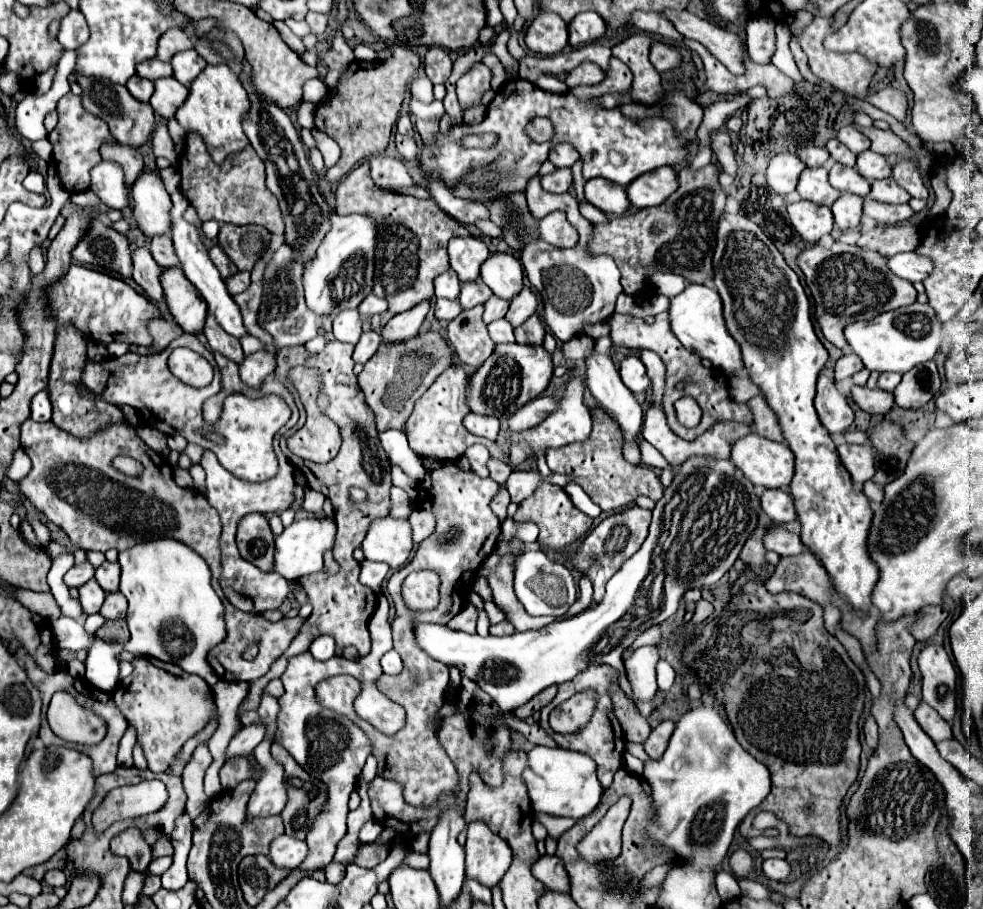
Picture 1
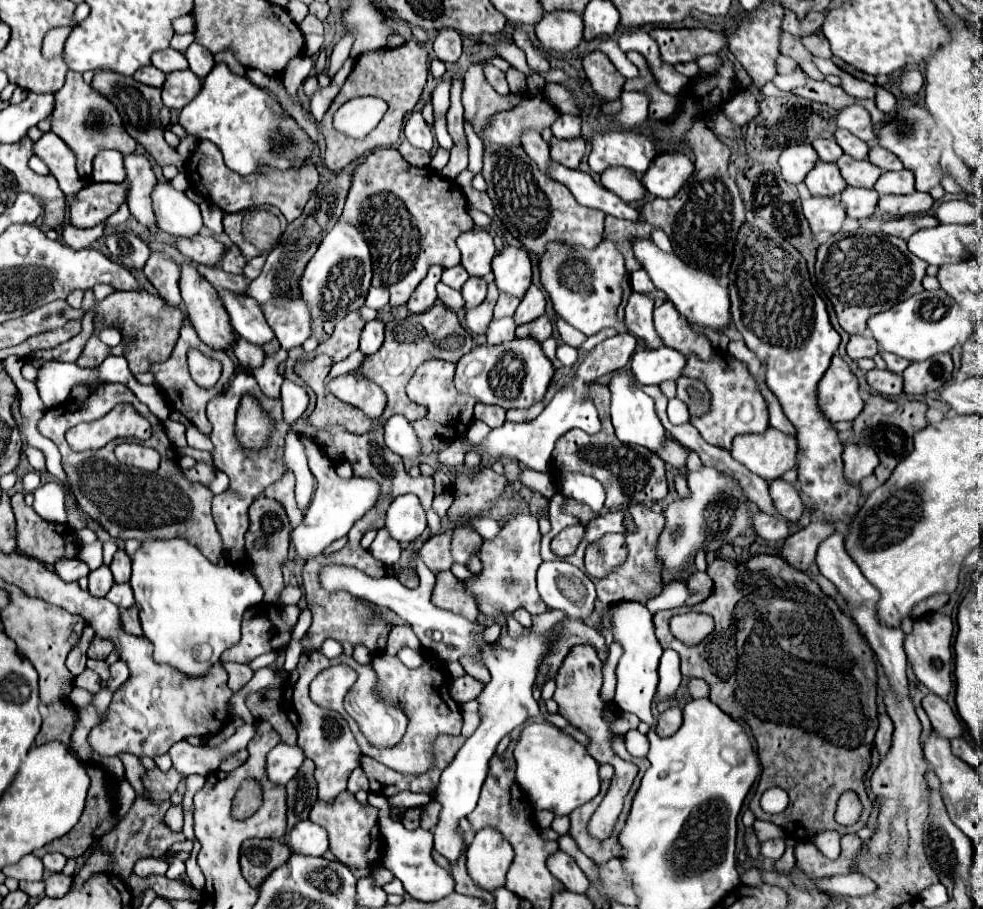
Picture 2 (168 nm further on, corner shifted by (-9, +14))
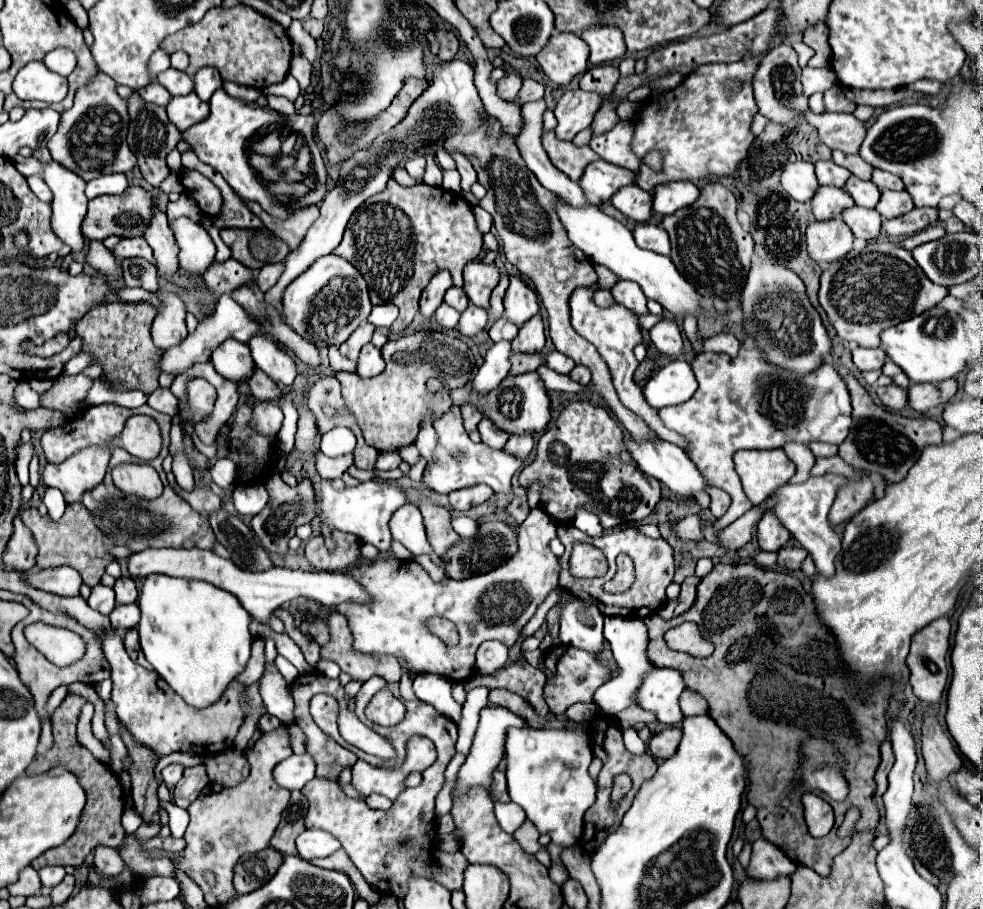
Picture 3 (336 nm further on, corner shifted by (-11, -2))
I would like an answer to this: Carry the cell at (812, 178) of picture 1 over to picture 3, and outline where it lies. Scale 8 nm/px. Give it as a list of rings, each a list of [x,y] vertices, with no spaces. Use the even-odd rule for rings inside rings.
[[[821,186],[811,200],[811,206],[815,220],[831,220],[831,218],[839,218],[841,212],[855,206],[855,202],[851,200],[851,196],[847,196],[843,188]]]

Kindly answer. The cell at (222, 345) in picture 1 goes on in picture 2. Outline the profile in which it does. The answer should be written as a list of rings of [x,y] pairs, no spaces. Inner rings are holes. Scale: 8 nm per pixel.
[[[235,336],[233,354],[237,356],[241,368],[245,368],[245,370],[261,366],[263,358],[265,358],[265,352],[257,344],[249,344],[247,340],[241,340],[241,336]]]

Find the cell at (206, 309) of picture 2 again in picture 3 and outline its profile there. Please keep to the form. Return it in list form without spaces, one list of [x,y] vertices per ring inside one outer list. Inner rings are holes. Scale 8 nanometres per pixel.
[[[225,340],[223,346],[219,346],[213,352],[211,362],[223,378],[237,382],[237,384],[247,382],[251,378],[251,372],[255,372],[251,350],[247,348],[247,344],[241,344],[237,340]]]

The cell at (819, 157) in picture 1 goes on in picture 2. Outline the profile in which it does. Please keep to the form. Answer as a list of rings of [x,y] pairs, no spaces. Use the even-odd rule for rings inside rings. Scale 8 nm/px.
[[[817,138],[813,140],[813,148],[817,150],[819,154],[819,160],[825,160],[825,162],[837,162],[837,158],[843,154],[841,146],[833,140],[833,138]]]

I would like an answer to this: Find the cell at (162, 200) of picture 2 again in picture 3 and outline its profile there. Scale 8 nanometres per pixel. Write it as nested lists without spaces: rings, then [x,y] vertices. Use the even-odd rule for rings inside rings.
[[[179,218],[171,224],[175,240],[181,248],[179,262],[181,270],[191,276],[203,276],[203,272],[215,262],[215,244],[207,230],[187,218]]]

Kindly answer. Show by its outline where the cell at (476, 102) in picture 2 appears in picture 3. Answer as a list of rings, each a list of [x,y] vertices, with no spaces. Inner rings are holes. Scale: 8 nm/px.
[[[479,128],[477,132],[473,134],[453,134],[451,138],[445,140],[443,148],[447,154],[463,154],[467,156],[471,162],[473,162],[473,168],[479,176],[479,182],[487,188],[487,212],[493,216],[493,226],[499,234],[499,238],[503,240],[503,250],[505,250],[505,256],[507,260],[519,268],[519,272],[523,276],[527,276],[533,284],[535,284],[535,290],[543,302],[543,306],[547,308],[547,314],[549,314],[549,332],[551,332],[551,338],[553,338],[553,344],[555,348],[573,358],[575,364],[583,364],[591,370],[591,384],[593,388],[597,390],[597,394],[603,398],[605,406],[617,416],[617,420],[625,426],[625,430],[635,438],[635,440],[661,440],[659,436],[655,436],[655,432],[651,432],[651,428],[647,428],[647,424],[643,424],[643,420],[639,420],[639,416],[635,416],[635,412],[631,412],[629,408],[623,408],[617,392],[615,392],[615,386],[611,382],[611,374],[609,374],[609,368],[607,364],[603,362],[603,358],[599,356],[599,352],[595,350],[595,346],[591,346],[583,336],[579,336],[573,326],[571,326],[571,314],[569,314],[569,296],[573,292],[573,288],[579,288],[579,286],[591,286],[597,282],[597,274],[593,270],[593,264],[591,260],[587,260],[587,256],[575,248],[571,244],[571,240],[567,238],[567,232],[559,220],[559,216],[555,214],[555,196],[551,192],[547,192],[539,180],[533,176],[533,172],[525,166],[513,138],[503,138],[503,140],[493,140],[487,136],[485,132],[487,128]]]

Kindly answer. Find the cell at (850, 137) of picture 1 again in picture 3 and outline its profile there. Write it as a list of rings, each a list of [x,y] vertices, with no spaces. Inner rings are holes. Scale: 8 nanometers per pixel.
[[[807,110],[803,112],[803,117],[817,128],[821,142],[831,150],[841,150],[845,154],[859,152],[859,146],[865,138],[865,124],[859,122],[853,114],[813,114],[811,110]]]

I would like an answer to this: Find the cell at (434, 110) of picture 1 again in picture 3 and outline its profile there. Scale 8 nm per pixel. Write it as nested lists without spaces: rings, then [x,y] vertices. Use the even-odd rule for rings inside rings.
[[[445,170],[443,172],[443,188],[451,190],[451,192],[461,192],[461,178],[457,170]]]

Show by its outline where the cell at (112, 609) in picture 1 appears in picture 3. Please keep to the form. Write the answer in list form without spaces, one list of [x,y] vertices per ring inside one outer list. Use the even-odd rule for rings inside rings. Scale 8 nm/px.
[[[119,604],[111,614],[109,614],[109,620],[111,620],[111,626],[115,626],[119,632],[119,636],[125,636],[127,630],[135,628],[139,624],[139,606],[137,604]]]

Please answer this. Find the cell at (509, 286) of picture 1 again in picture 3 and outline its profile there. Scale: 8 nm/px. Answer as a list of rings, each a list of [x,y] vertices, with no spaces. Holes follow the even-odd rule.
[[[511,276],[511,284],[503,304],[505,304],[505,316],[519,328],[539,312],[537,294],[515,276]]]

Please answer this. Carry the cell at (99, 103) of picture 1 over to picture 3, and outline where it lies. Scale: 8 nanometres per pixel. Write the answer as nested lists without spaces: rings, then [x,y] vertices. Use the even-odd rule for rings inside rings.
[[[131,96],[129,102],[131,102],[129,104],[131,124],[129,124],[129,136],[127,136],[129,148],[137,156],[137,166],[141,170],[143,178],[151,186],[159,186],[169,176],[169,168],[165,164],[165,158],[177,146],[177,142],[181,140],[181,130],[175,128],[175,124],[171,124],[171,120],[167,118],[165,108],[149,104],[149,102],[141,100],[139,96]]]

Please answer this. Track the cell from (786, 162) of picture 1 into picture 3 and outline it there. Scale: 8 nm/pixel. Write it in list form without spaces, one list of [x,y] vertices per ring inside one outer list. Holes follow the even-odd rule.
[[[791,162],[783,168],[781,184],[797,202],[807,202],[815,196],[819,182],[815,178],[815,170],[811,162]]]

